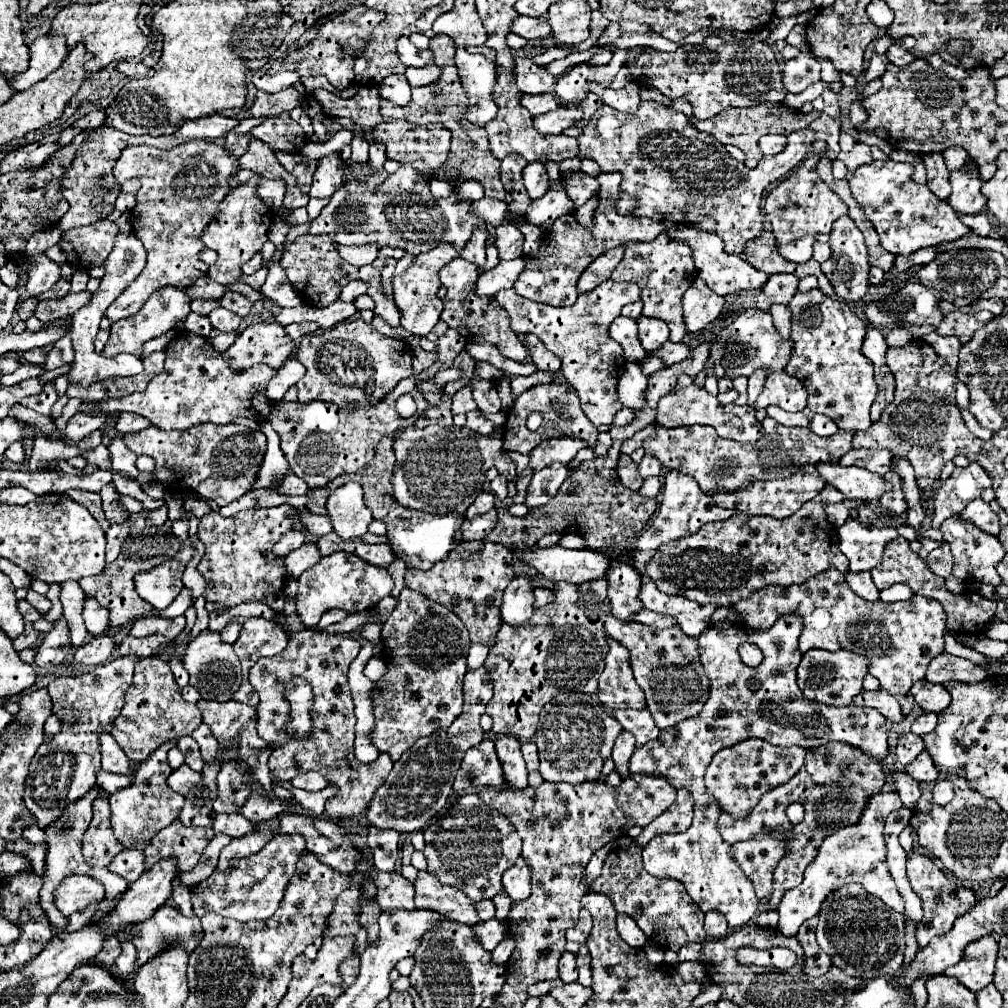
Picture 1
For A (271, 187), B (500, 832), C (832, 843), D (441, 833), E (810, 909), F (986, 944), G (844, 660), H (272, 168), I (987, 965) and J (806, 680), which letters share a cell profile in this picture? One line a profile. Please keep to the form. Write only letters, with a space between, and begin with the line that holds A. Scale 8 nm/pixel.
A
B D
C E
F I
G J
H

